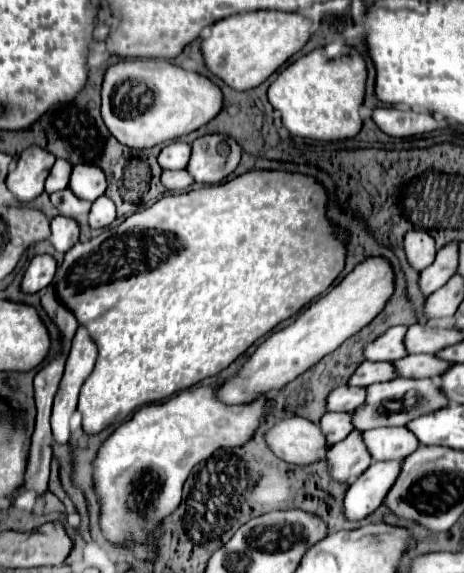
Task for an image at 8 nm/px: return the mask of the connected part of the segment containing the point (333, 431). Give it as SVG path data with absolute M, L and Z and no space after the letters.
M326 413L320 421L320 429L324 431L328 445L332 447L334 443L346 439L350 435L350 431L354 429L352 425L352 413Z

